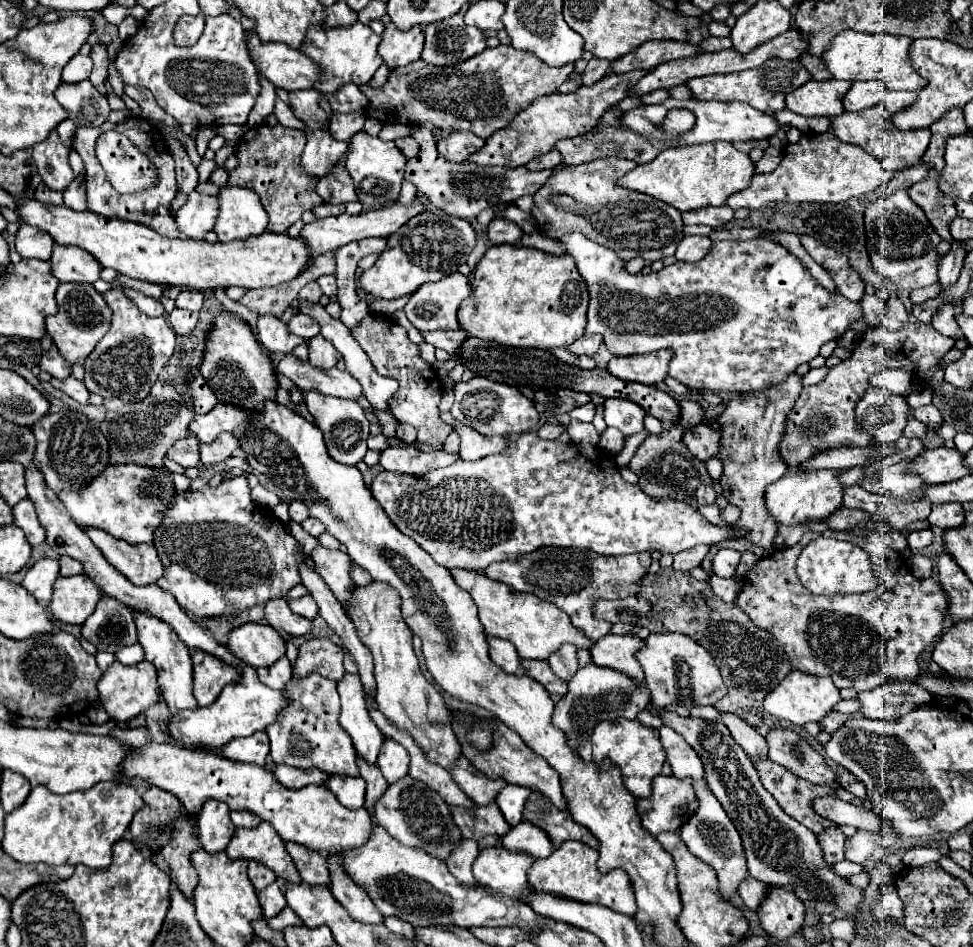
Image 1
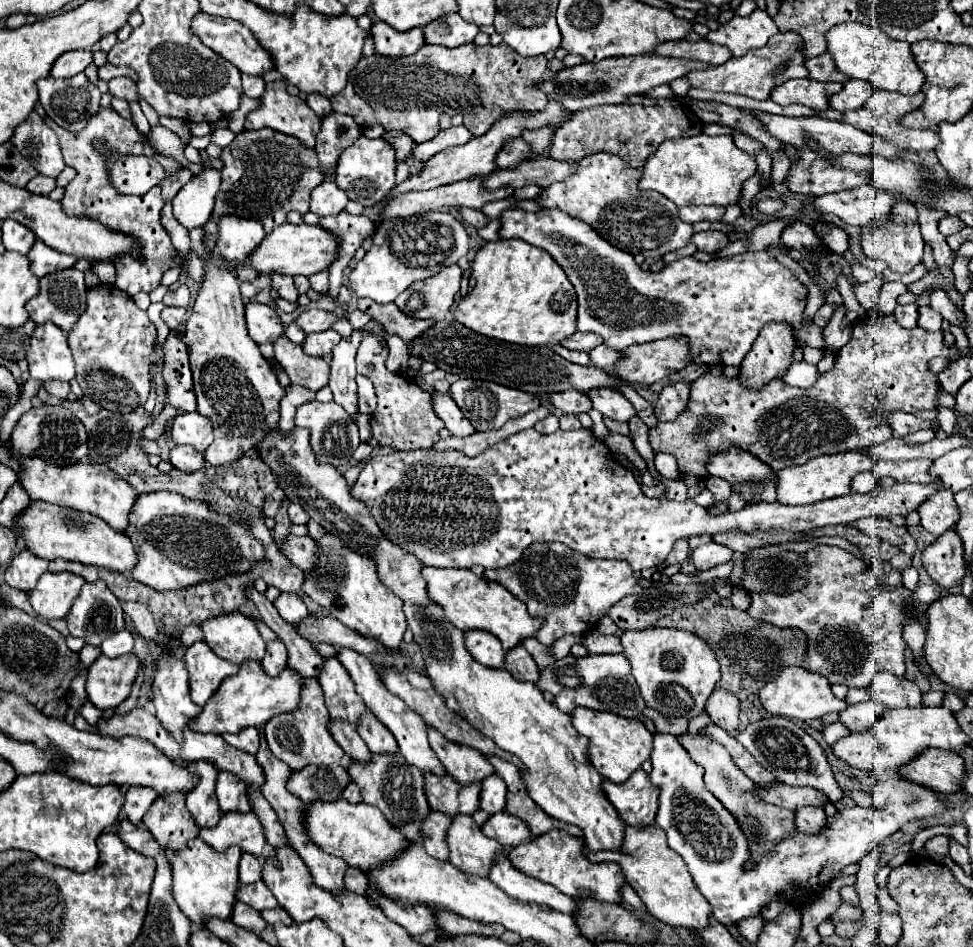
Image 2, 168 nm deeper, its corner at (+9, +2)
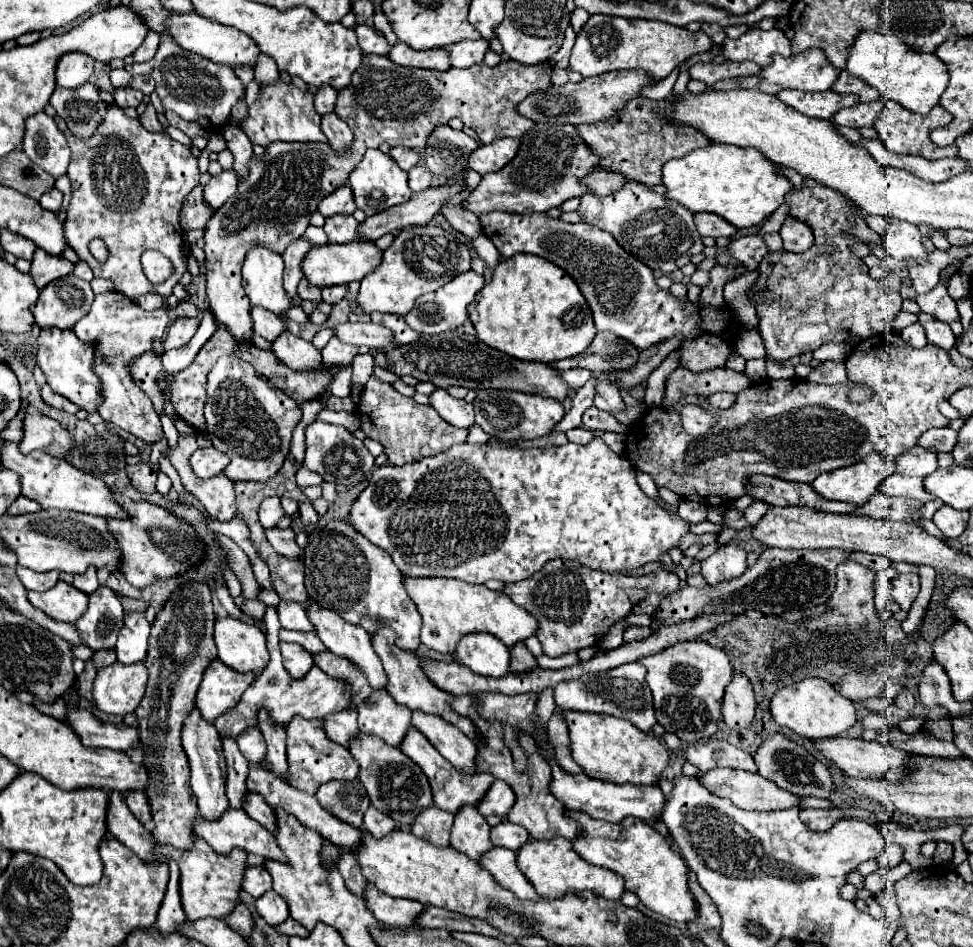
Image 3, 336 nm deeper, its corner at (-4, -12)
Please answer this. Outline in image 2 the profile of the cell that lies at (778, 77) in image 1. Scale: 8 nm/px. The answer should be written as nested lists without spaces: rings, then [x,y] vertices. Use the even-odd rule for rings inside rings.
[[[795,30],[779,32],[773,38],[769,38],[769,42],[765,46],[749,50],[741,58],[729,58],[725,64],[715,66],[713,70],[689,72],[687,80],[693,88],[711,90],[711,92],[731,92],[731,94],[749,96],[755,100],[767,100],[779,84],[783,84],[791,78],[807,78],[809,76],[809,72],[803,64],[805,56],[801,54],[801,48],[803,48],[803,38]]]

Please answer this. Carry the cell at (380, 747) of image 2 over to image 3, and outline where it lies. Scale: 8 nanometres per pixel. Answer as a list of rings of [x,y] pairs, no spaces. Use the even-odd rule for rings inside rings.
[[[374,690],[366,704],[358,706],[358,728],[398,748],[410,724],[410,708],[402,708],[386,690]]]

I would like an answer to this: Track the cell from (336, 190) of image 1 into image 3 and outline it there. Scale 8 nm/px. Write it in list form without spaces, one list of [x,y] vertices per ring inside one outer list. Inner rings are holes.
[[[330,112],[328,116],[322,116],[322,132],[326,134],[330,146],[336,152],[348,150],[352,144],[352,138],[354,138],[348,124],[344,120],[340,120],[334,112]]]

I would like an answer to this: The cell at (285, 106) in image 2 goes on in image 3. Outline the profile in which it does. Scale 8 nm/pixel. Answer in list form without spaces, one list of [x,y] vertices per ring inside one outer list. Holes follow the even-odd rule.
[[[284,80],[272,82],[260,88],[258,100],[248,106],[248,116],[240,128],[252,140],[252,144],[268,146],[272,142],[326,142],[320,130],[320,114],[314,110],[314,96],[308,90],[300,90]]]

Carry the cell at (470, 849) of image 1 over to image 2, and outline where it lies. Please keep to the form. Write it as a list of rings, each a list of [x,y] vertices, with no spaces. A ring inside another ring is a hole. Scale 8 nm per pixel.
[[[429,812],[429,818],[423,822],[423,846],[429,856],[441,862],[449,860],[449,844],[447,844],[449,826],[451,818],[441,812]]]

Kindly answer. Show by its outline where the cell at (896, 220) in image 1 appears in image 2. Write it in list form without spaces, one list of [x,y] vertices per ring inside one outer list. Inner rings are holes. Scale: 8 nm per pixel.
[[[897,198],[893,210],[889,212],[889,218],[885,218],[885,226],[863,226],[861,228],[861,244],[863,250],[869,258],[879,258],[885,260],[887,266],[895,272],[911,272],[913,266],[917,266],[923,258],[923,238],[919,232],[919,222],[917,222],[917,210],[913,206],[913,202],[901,202]]]

